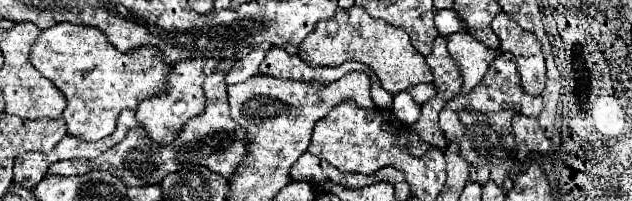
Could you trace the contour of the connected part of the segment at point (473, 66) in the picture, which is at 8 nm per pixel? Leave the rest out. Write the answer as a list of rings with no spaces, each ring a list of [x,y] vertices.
[[[457,32],[447,36],[447,48],[463,74],[461,94],[471,92],[483,80],[489,64],[499,54],[499,50],[493,52],[487,46],[479,44],[469,32]]]

